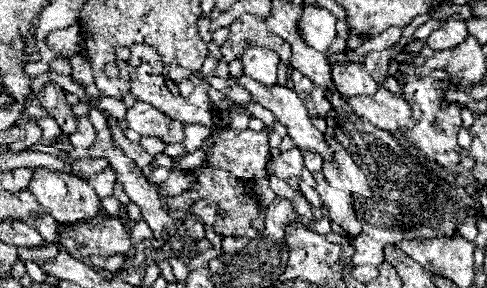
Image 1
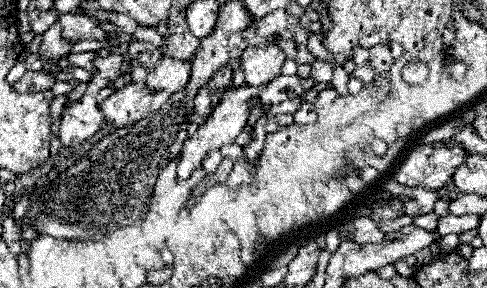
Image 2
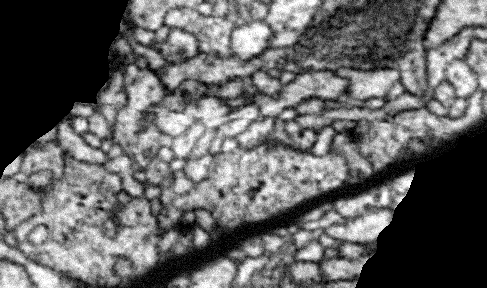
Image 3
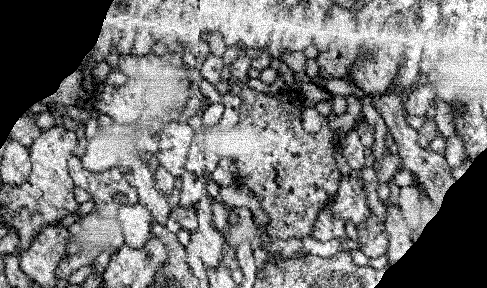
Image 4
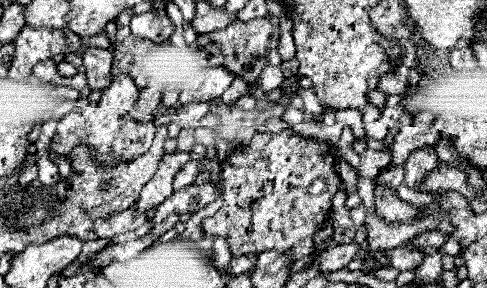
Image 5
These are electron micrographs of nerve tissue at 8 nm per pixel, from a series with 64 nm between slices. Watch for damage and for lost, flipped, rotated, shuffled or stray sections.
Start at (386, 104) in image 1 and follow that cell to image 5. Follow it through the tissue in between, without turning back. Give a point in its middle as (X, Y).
(106, 127)

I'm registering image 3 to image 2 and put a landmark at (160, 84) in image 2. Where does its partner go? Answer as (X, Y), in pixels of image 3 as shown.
(256, 35)

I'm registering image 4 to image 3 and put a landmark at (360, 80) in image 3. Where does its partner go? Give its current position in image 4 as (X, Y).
(214, 268)

